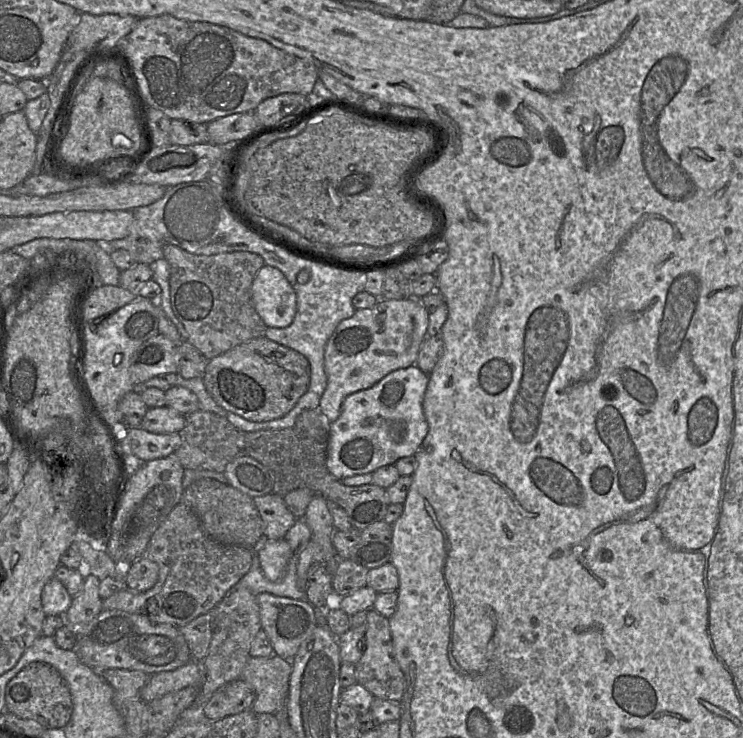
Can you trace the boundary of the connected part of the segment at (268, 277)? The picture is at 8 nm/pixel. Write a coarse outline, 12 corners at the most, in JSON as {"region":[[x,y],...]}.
{"region":[[264,265],[252,283],[267,327],[289,326],[297,295],[285,275]]}

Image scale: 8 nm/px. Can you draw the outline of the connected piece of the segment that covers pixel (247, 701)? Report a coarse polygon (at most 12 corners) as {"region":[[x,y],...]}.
{"region":[[243,679],[214,692],[204,705],[212,722],[252,708]]}

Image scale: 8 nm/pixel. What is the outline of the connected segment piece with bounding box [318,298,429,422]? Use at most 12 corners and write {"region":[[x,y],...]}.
{"region":[[378,298],[342,320],[324,352],[318,409],[416,364],[429,312]]}

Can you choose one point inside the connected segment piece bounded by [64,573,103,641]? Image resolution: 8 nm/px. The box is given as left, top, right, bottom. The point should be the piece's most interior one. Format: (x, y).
(87, 604)

